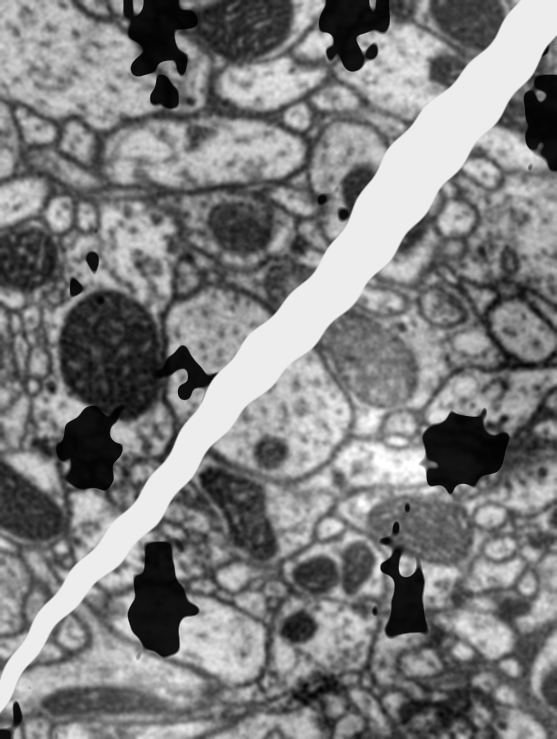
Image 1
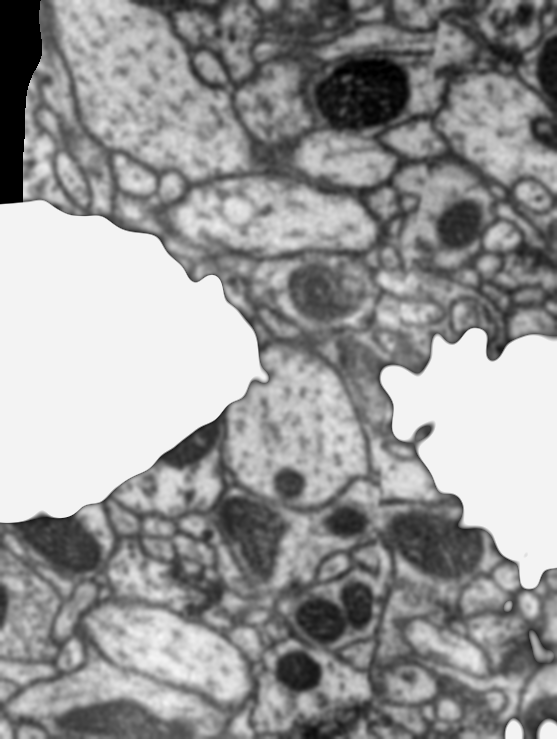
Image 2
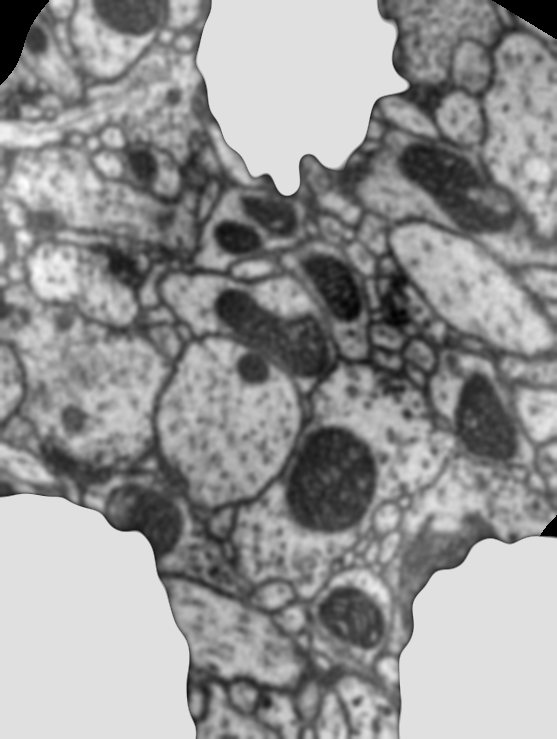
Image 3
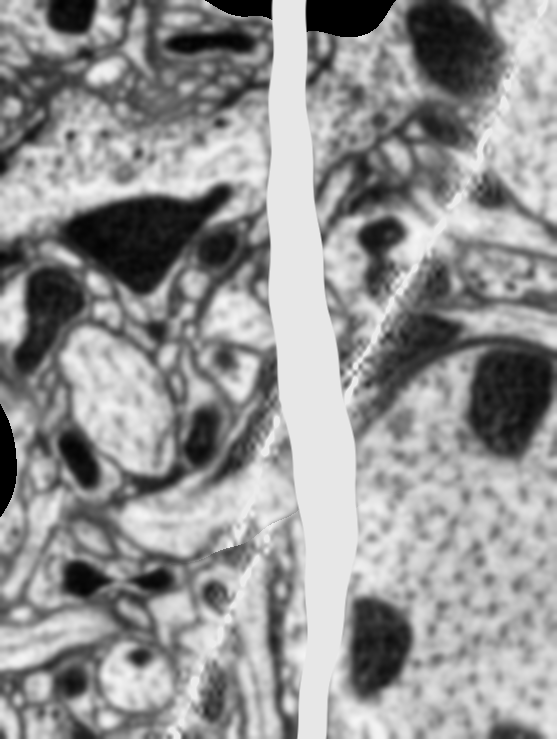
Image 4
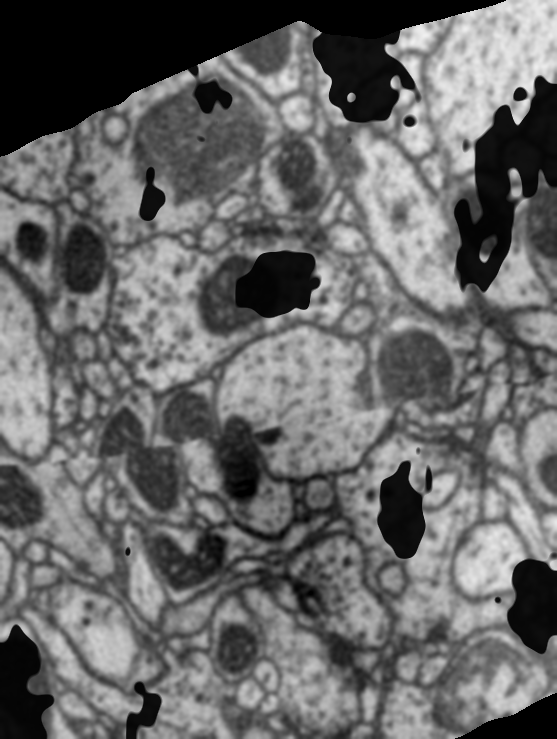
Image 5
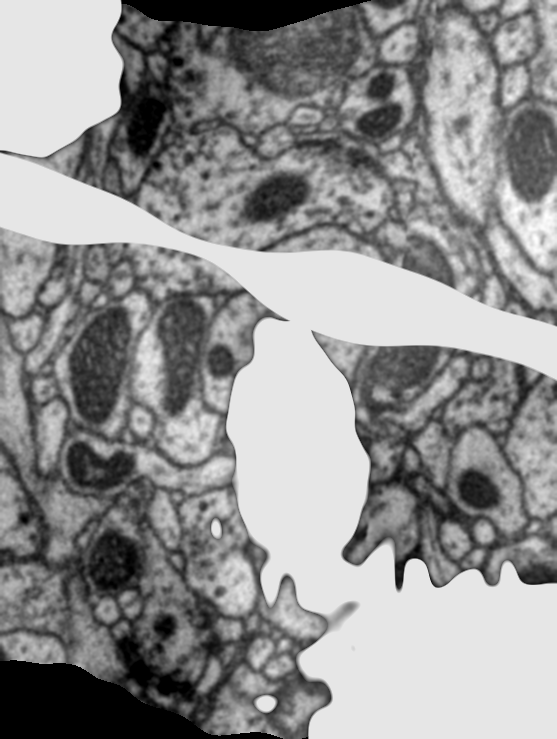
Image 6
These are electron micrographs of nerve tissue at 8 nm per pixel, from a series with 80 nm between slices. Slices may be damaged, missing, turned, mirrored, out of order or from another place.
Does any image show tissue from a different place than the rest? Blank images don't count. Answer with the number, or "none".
4

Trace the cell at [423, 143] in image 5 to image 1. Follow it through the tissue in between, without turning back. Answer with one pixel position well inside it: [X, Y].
[35, 131]

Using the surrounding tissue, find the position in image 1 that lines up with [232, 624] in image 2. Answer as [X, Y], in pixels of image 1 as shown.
[234, 591]

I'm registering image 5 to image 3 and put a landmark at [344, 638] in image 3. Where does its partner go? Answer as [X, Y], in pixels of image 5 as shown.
[315, 160]

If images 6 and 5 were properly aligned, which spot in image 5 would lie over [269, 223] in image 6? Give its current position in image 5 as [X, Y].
[241, 323]

